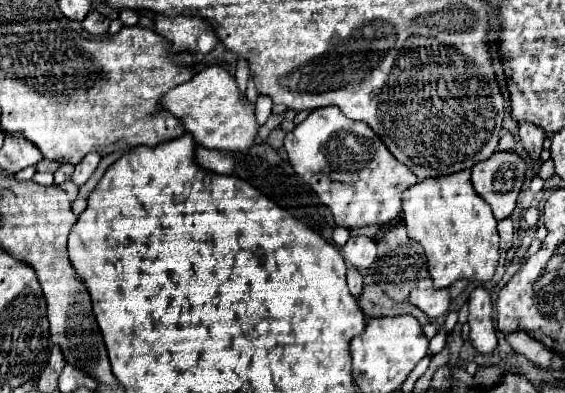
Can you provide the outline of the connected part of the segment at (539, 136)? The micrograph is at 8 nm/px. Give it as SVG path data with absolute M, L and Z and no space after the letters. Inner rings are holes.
M521 124L519 126L519 138L521 138L525 150L529 152L533 164L539 164L539 152L541 152L543 140L545 140L543 128L537 128L535 124Z

